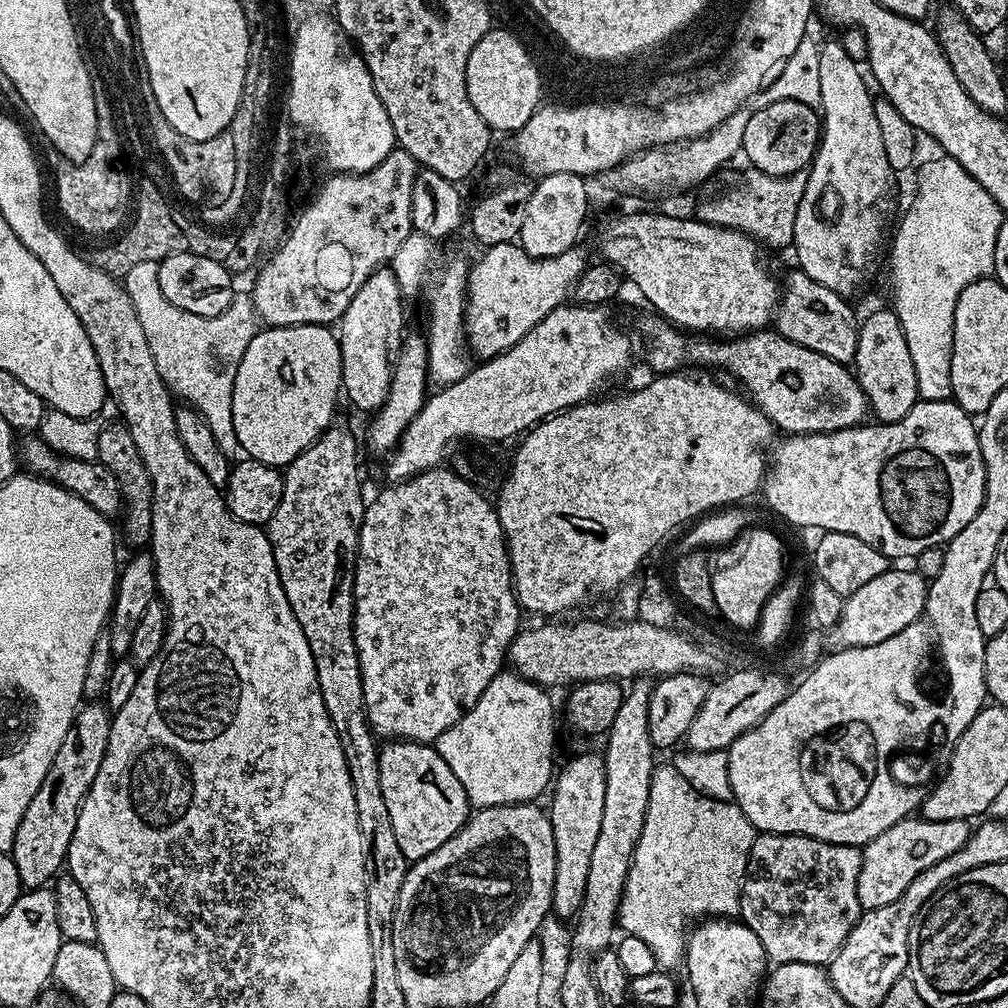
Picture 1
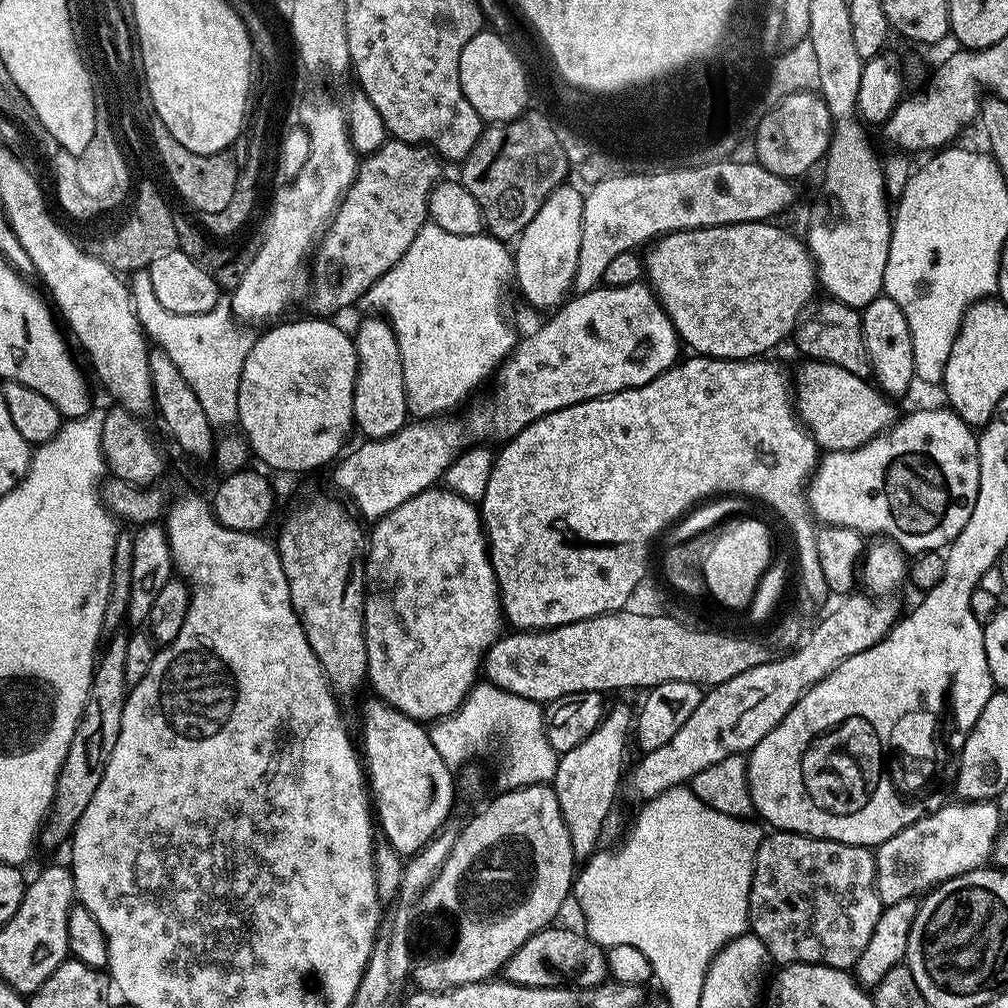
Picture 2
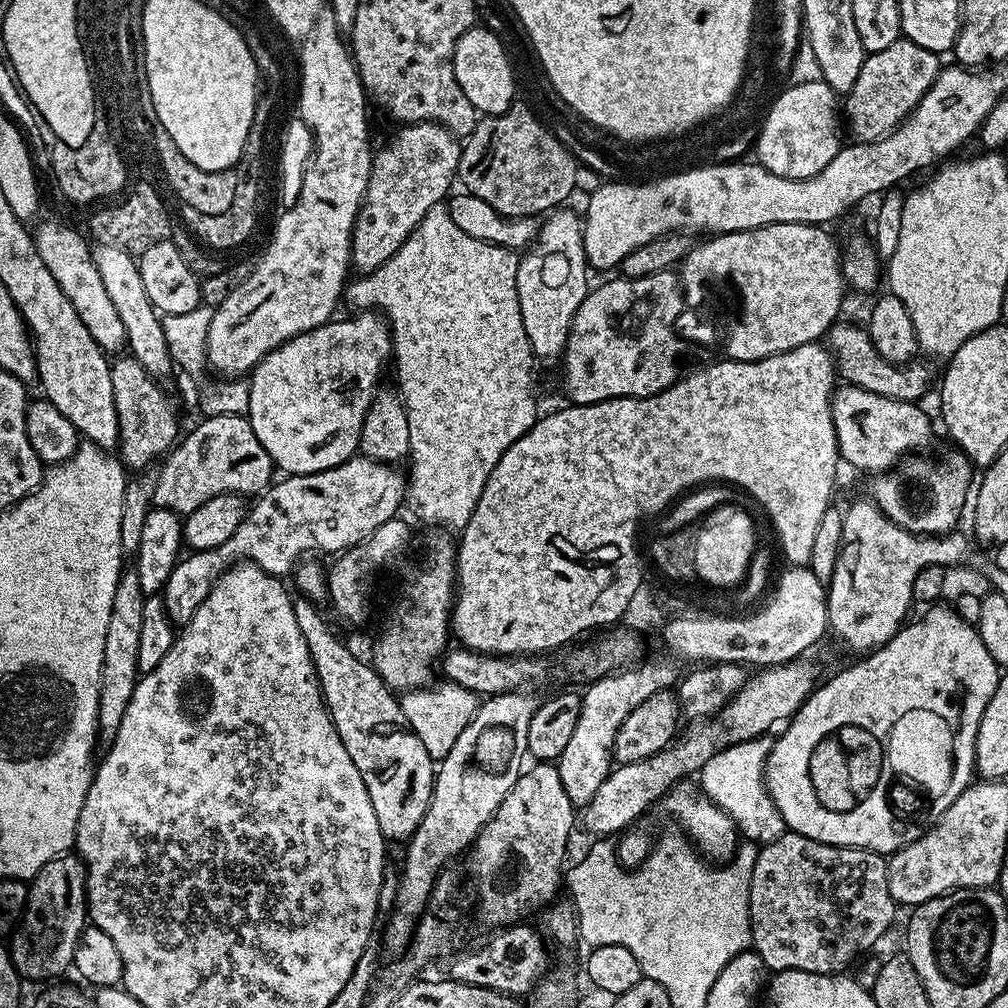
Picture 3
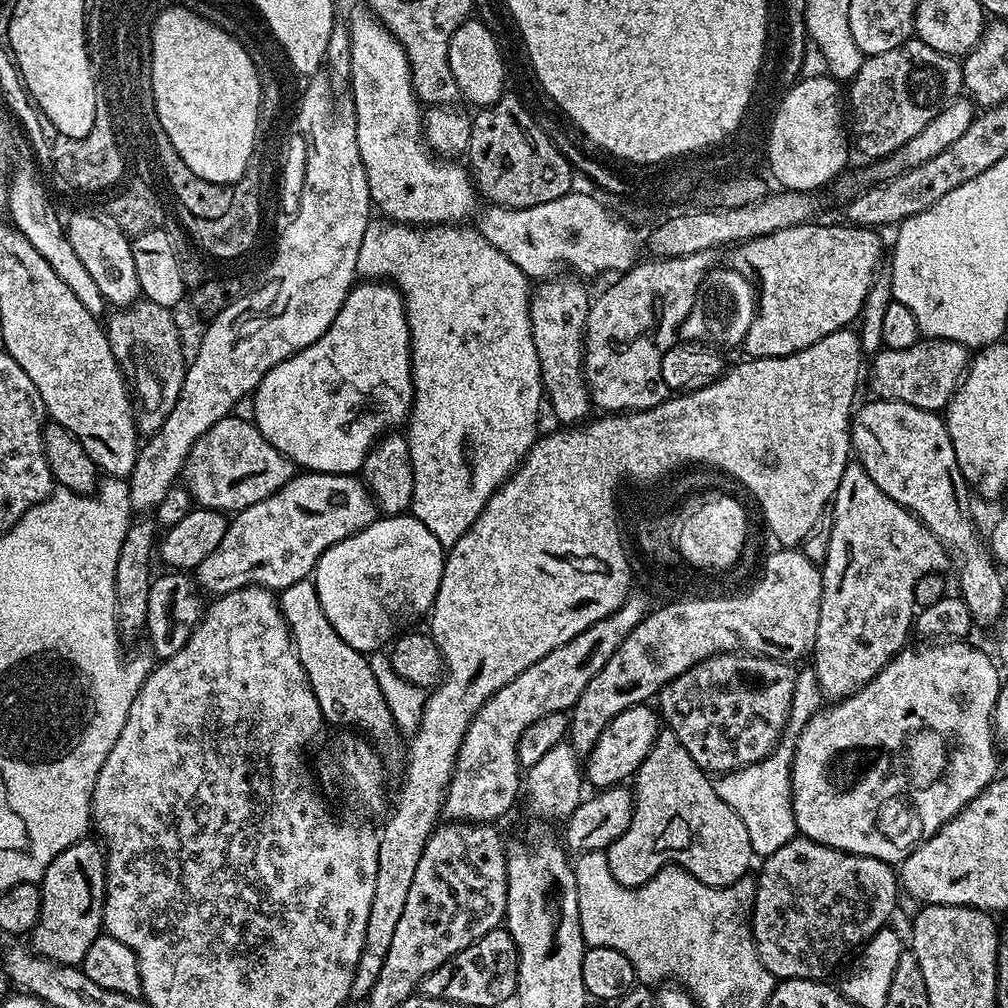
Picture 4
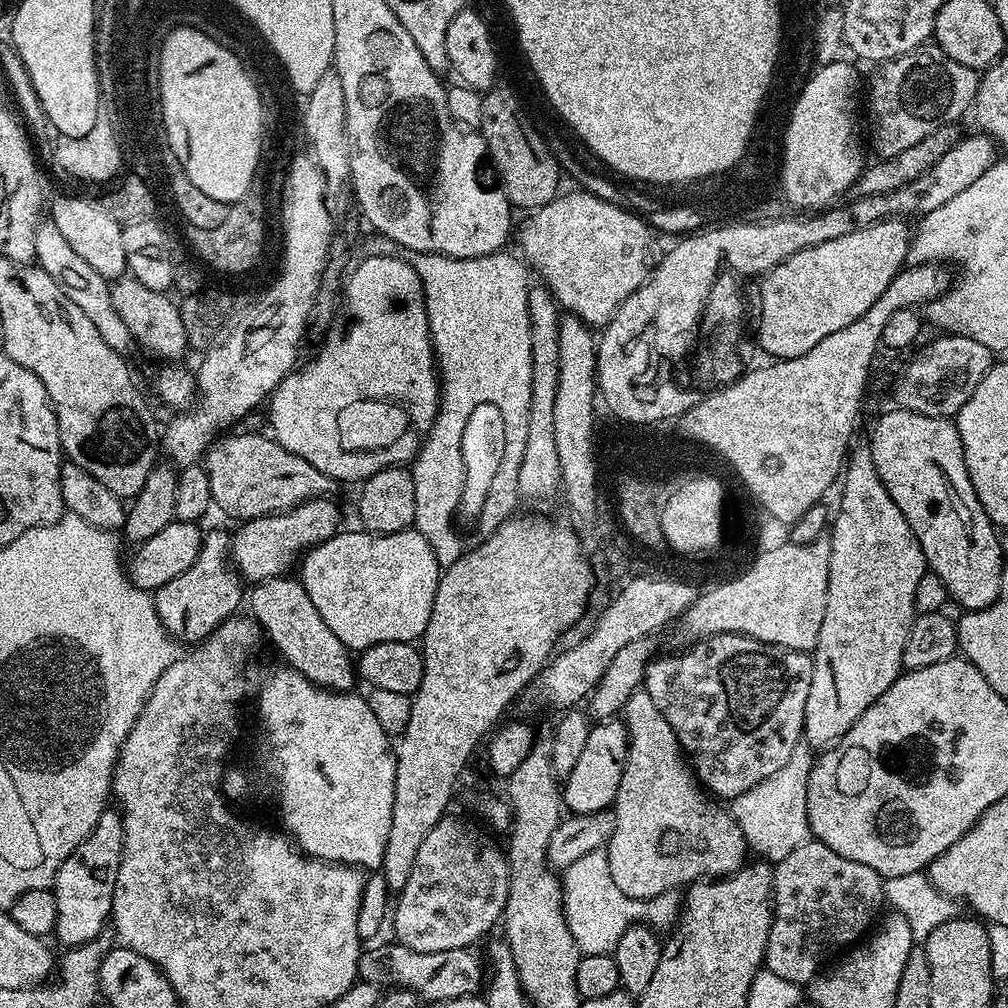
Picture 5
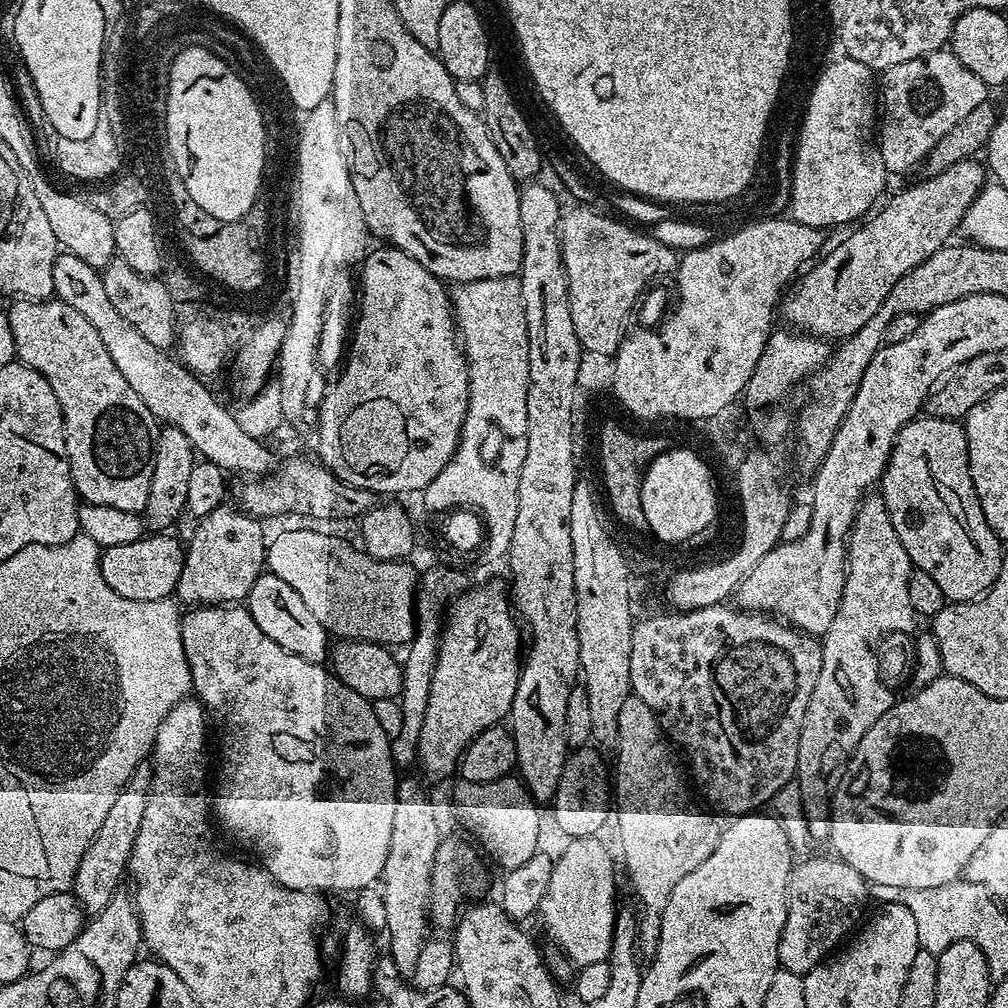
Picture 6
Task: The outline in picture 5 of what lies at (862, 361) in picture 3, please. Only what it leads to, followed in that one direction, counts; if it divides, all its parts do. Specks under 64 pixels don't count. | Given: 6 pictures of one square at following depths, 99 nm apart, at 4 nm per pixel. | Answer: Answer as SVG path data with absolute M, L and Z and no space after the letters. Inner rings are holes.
M940 334L921 352L915 352L897 374L892 384L892 396L896 399L893 400L895 407L927 416L956 417L994 363L993 352L982 346L982 342L955 334Z

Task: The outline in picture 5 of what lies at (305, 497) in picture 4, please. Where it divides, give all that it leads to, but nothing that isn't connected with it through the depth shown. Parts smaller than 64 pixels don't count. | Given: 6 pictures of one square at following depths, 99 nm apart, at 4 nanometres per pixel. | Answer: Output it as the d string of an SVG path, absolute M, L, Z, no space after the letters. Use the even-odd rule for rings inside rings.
M317 498L297 504L289 508L287 512L274 512L270 516L255 516L252 520L243 521L240 528L230 536L230 559L237 572L245 581L259 582L270 580L273 576L285 575L292 563L295 565L301 559L302 553L313 548L315 544L326 542L331 536L335 536L340 524L340 508L332 501L332 498Z

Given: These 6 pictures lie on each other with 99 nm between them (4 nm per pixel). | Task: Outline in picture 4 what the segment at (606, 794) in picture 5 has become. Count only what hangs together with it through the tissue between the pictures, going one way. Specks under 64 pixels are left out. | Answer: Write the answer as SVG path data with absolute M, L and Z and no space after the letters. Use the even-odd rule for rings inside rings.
M636 704L632 708L622 710L622 714L618 714L618 718L614 718L606 726L606 730L602 730L598 742L594 742L594 746L588 751L586 757L587 783L589 780L594 786L593 789L603 790L631 781L642 766L646 754L650 754L656 736L661 731L662 720L655 707L648 704Z

